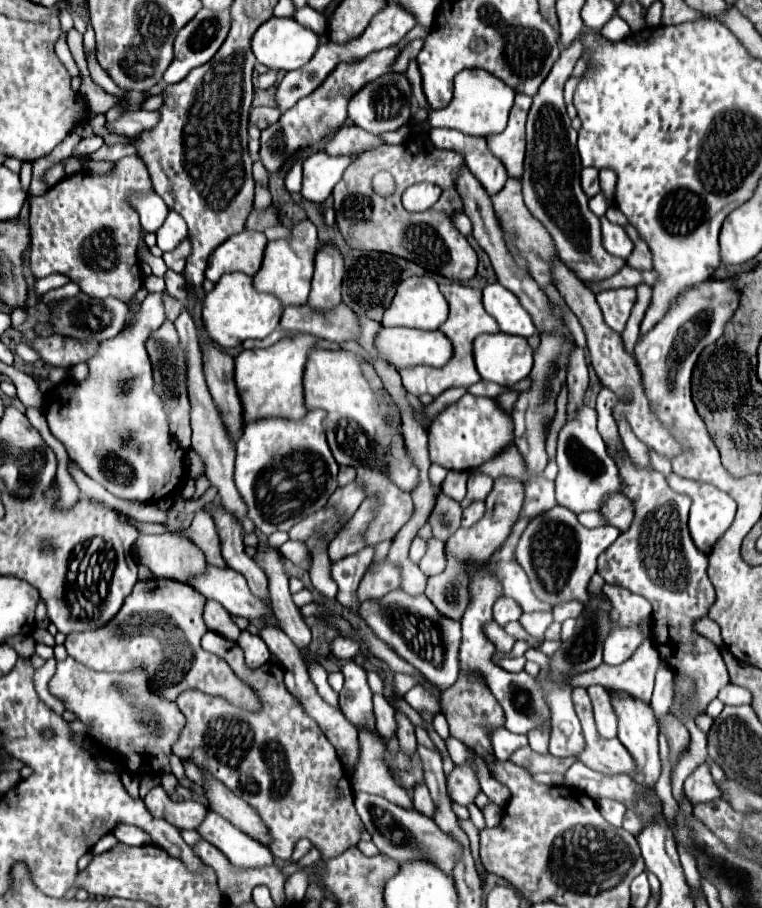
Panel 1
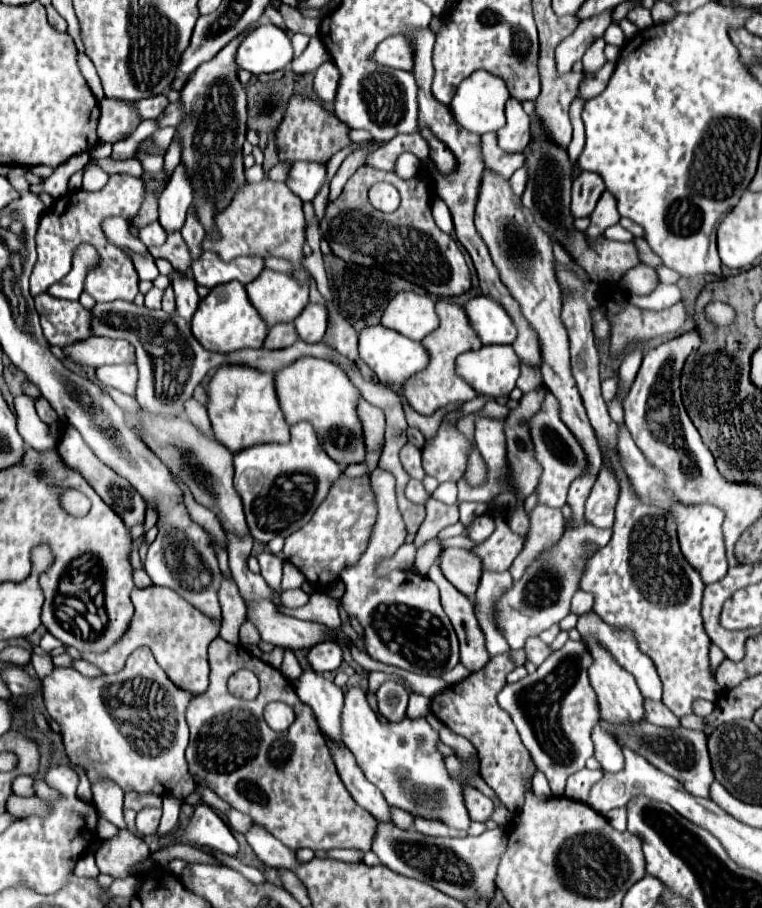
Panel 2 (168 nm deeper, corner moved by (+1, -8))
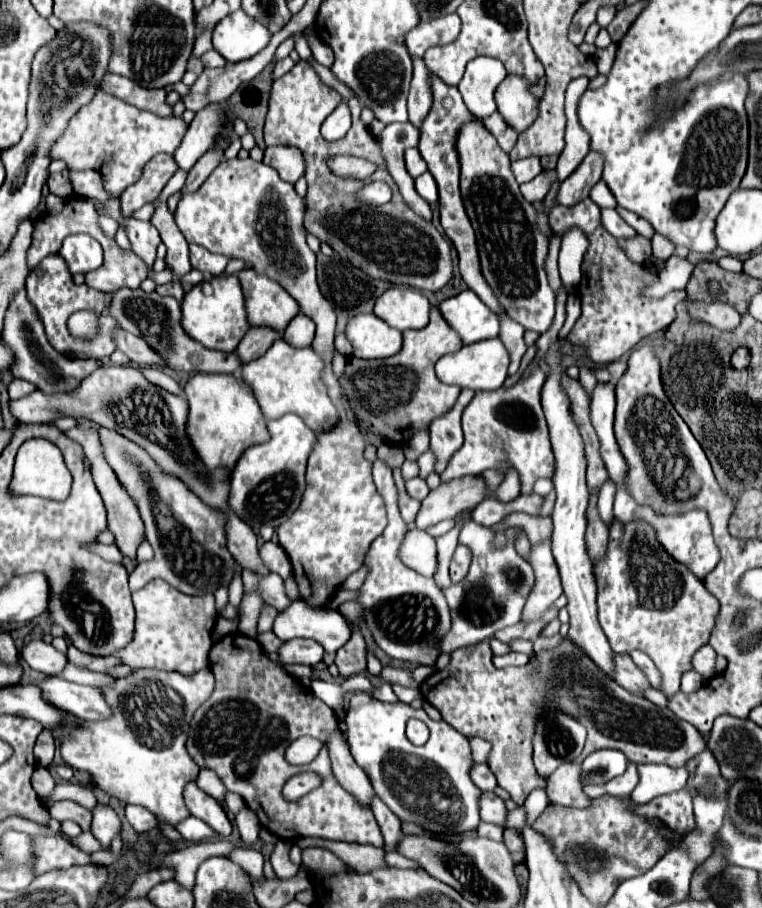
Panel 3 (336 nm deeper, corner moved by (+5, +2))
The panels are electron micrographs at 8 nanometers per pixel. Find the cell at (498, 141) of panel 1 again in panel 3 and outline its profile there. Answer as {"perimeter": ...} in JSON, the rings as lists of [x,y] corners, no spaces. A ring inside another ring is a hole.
{"perimeter":[[[507,74],[495,90],[495,102],[503,118],[517,132],[523,132],[539,114],[539,98],[531,92],[533,82],[517,74]]]}

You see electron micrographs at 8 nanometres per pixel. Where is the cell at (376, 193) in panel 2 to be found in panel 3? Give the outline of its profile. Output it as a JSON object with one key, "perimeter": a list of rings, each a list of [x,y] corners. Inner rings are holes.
{"perimeter":[[[369,182],[357,192],[357,198],[363,204],[381,206],[381,204],[387,204],[391,200],[391,188],[385,182]]]}

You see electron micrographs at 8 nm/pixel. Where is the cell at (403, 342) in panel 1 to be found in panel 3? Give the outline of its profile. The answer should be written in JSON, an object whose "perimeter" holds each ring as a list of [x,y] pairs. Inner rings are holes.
{"perimeter":[[[357,314],[345,326],[345,336],[353,346],[353,356],[375,360],[389,358],[401,350],[401,332],[385,324],[375,314]]]}

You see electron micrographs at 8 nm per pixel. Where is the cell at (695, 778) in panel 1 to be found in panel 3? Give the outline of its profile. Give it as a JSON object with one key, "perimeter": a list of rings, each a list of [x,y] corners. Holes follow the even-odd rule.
{"perimeter":[[[490,638],[481,640],[473,646],[465,646],[461,650],[455,650],[451,654],[449,664],[443,670],[435,670],[425,682],[423,682],[423,696],[427,698],[429,704],[433,704],[443,720],[451,724],[455,730],[459,730],[465,736],[479,736],[487,742],[493,744],[493,750],[489,754],[489,768],[497,776],[497,782],[503,790],[511,794],[511,800],[517,802],[519,806],[525,802],[529,792],[535,788],[547,788],[547,778],[541,778],[533,766],[533,732],[535,724],[541,714],[551,712],[551,710],[561,710],[563,714],[573,716],[577,722],[581,722],[587,728],[587,742],[583,748],[583,754],[577,758],[577,762],[583,762],[585,756],[589,756],[595,750],[611,748],[619,750],[627,756],[629,762],[635,764],[667,764],[673,768],[685,766],[687,760],[697,756],[703,750],[703,738],[701,734],[685,720],[677,718],[669,708],[659,708],[653,702],[645,700],[643,696],[631,694],[625,688],[621,688],[613,678],[609,678],[595,662],[583,652],[577,650],[577,646],[569,640],[563,638],[555,648],[537,652],[537,664],[525,664],[525,666],[515,666],[515,668],[503,668],[497,670],[491,662],[493,652],[490,648]]]}

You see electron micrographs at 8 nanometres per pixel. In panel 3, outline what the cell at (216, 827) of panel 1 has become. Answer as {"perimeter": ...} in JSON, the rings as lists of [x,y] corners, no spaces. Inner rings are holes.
{"perimeter":[[[195,780],[189,782],[183,790],[183,798],[185,798],[185,804],[187,804],[187,810],[191,812],[191,816],[195,818],[201,818],[203,822],[207,822],[213,830],[217,830],[223,838],[227,838],[231,834],[231,822],[225,814],[225,808],[215,800],[211,798],[209,794],[205,794],[197,784]]]}

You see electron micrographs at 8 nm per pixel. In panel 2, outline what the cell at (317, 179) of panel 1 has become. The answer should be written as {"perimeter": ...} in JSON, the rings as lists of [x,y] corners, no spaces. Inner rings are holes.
{"perimeter":[[[309,160],[295,162],[287,178],[287,186],[303,202],[313,202],[325,184],[327,184],[327,166]]]}

